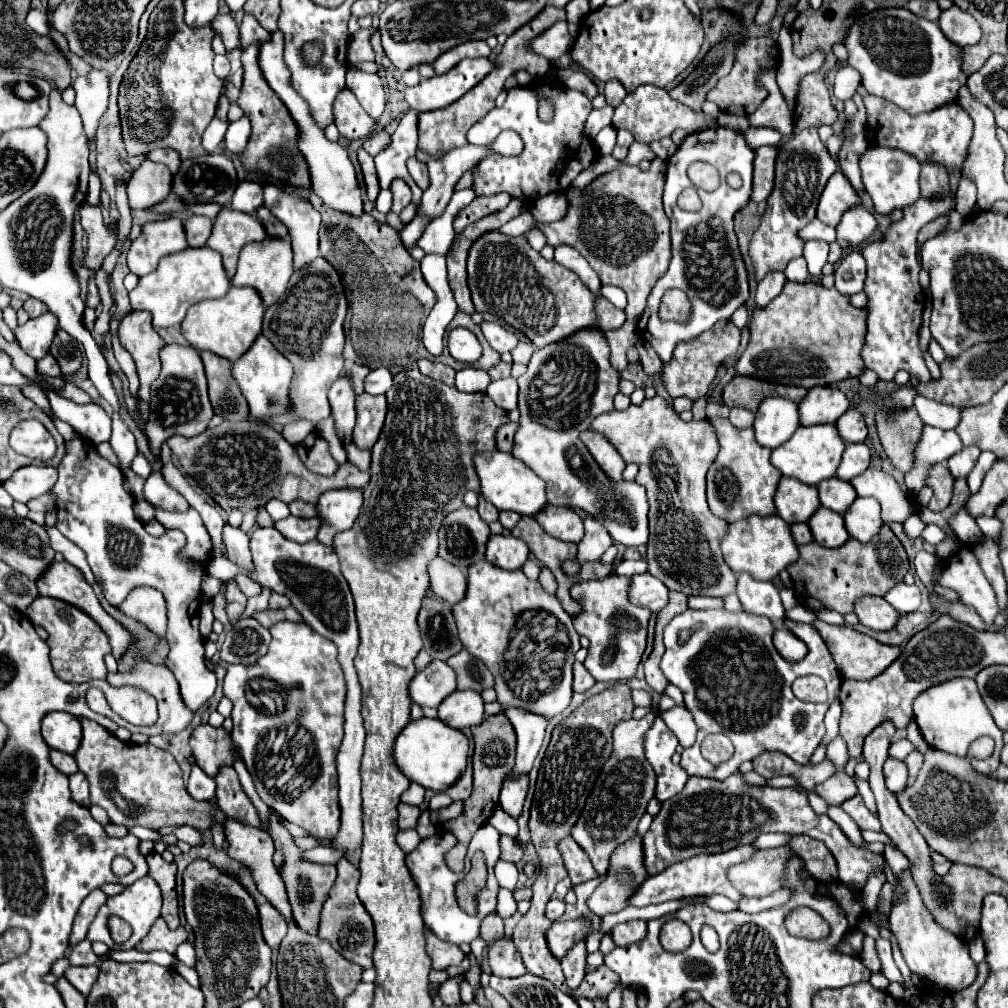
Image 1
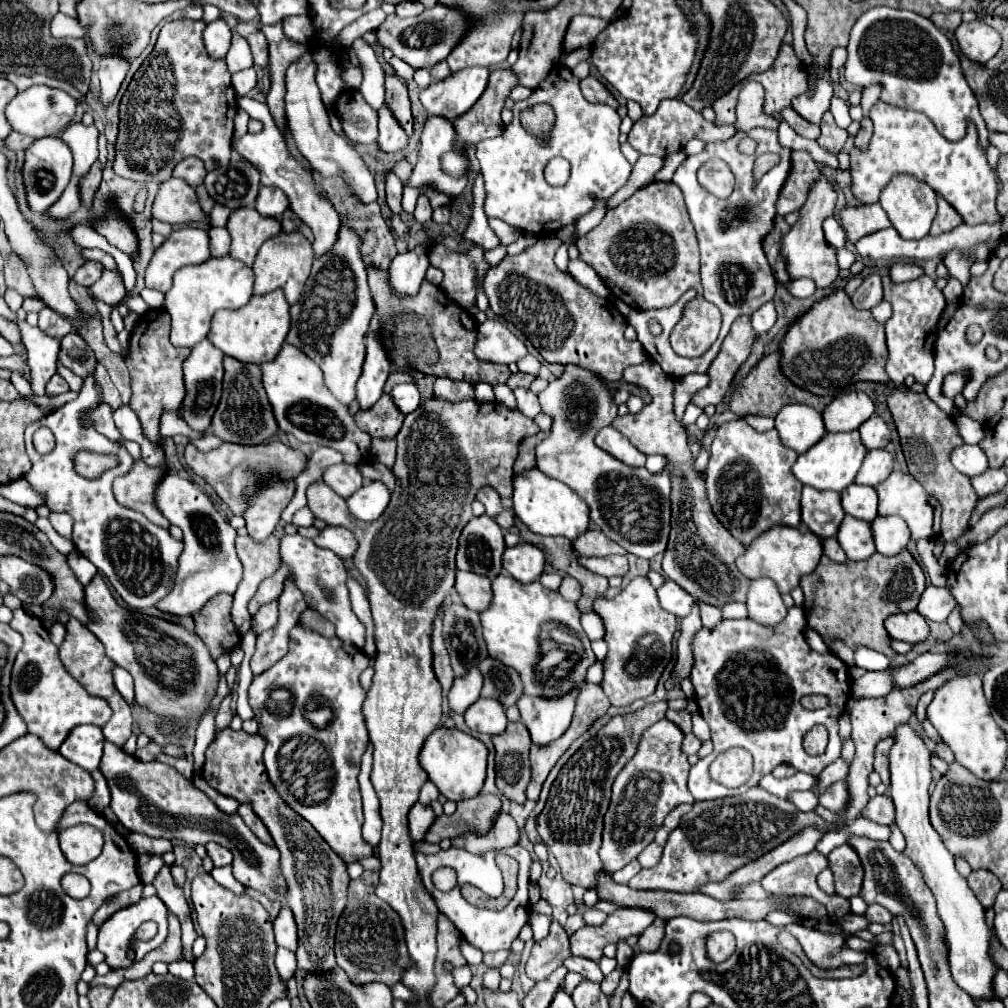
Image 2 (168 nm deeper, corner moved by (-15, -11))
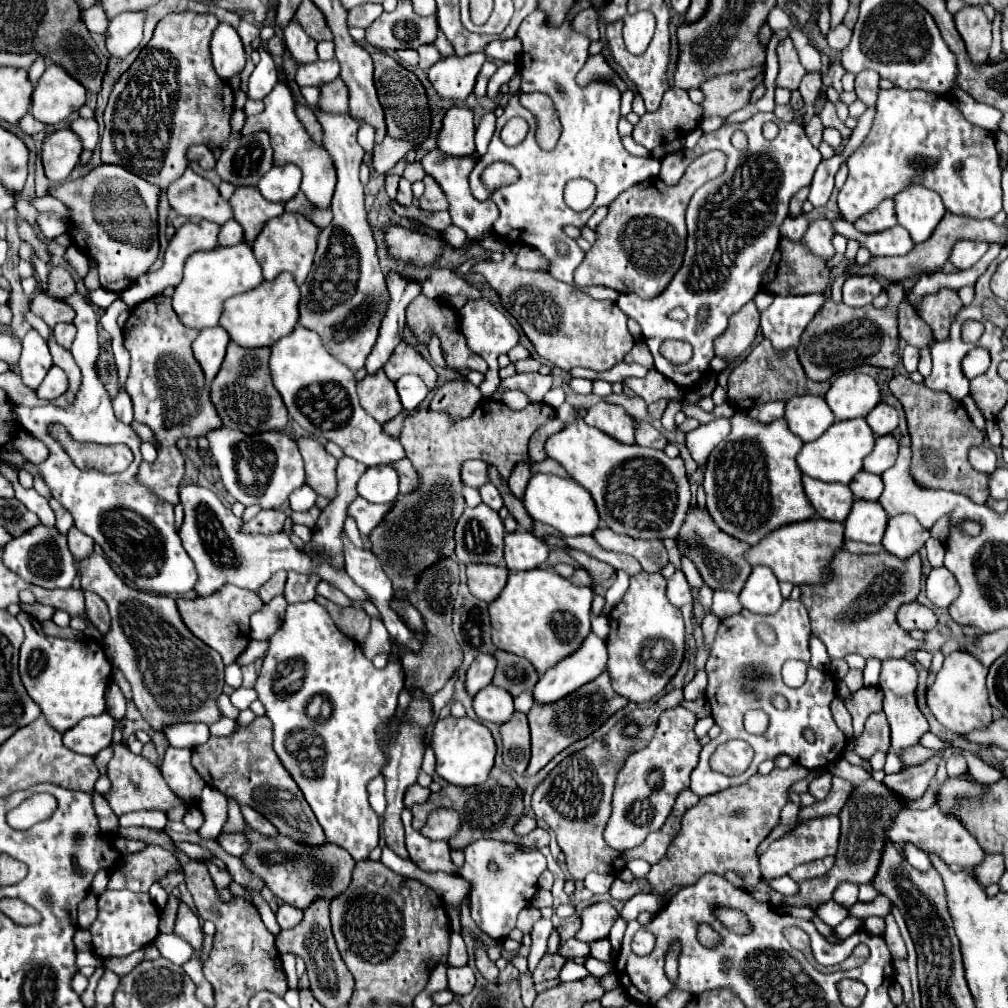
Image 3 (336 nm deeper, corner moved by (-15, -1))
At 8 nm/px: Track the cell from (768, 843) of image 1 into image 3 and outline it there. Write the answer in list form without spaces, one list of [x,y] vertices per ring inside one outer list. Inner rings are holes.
[[[930,807],[924,813],[904,809],[896,817],[892,817],[892,821],[890,821],[890,825],[888,825],[888,829],[884,833],[892,843],[902,845],[902,843],[910,841],[910,843],[918,845],[922,851],[938,853],[946,863],[960,863],[960,865],[966,867],[968,873],[972,873],[974,865],[978,865],[984,859],[984,851],[976,843],[976,839],[956,819],[944,817],[936,807]]]

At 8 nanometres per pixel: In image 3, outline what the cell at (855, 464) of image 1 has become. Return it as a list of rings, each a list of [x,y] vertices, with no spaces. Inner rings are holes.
[[[884,435],[876,439],[872,453],[864,459],[864,471],[868,473],[884,473],[888,467],[894,465],[898,455],[898,441],[892,435]]]

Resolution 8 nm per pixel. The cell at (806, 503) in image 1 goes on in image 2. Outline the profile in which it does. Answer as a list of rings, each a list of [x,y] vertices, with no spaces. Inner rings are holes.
[[[814,487],[802,489],[802,523],[818,537],[834,537],[844,515],[840,495],[834,491],[816,491]]]

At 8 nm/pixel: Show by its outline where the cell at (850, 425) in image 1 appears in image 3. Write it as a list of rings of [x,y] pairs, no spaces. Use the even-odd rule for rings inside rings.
[[[878,403],[868,415],[866,423],[870,425],[874,437],[882,437],[892,433],[898,427],[898,411],[886,403]]]

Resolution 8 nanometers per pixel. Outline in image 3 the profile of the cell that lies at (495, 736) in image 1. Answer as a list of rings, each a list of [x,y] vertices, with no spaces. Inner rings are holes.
[[[514,711],[512,719],[500,725],[502,757],[510,773],[524,773],[530,761],[530,733],[524,713]]]

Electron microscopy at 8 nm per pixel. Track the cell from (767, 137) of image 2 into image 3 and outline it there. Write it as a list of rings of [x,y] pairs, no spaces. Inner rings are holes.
[[[756,113],[744,123],[726,125],[712,133],[704,133],[694,149],[680,149],[666,155],[662,159],[660,179],[668,185],[676,185],[686,167],[696,157],[712,149],[724,151],[728,165],[722,177],[702,185],[690,199],[686,211],[688,247],[684,265],[670,281],[668,289],[660,293],[660,297],[640,299],[636,295],[620,295],[616,301],[618,307],[642,327],[642,335],[654,360],[654,369],[686,389],[696,387],[702,375],[708,373],[710,359],[714,357],[712,341],[724,333],[728,317],[752,301],[752,297],[762,289],[762,279],[768,273],[772,255],[780,243],[778,229],[788,217],[788,201],[800,187],[812,183],[814,171],[822,161],[820,151],[806,139],[802,125],[794,121],[784,123],[774,113]],[[766,121],[774,121],[780,127],[780,133],[774,141],[768,141],[762,135],[762,123]],[[736,129],[742,129],[748,135],[746,151],[736,151],[730,143],[730,137]],[[700,305],[710,309],[706,329],[698,327],[696,323],[696,309],[700,309]],[[676,307],[682,307],[688,313],[684,321],[666,319],[666,315]],[[666,339],[688,341],[693,348],[692,359],[688,363],[676,365],[662,357],[660,345]]]

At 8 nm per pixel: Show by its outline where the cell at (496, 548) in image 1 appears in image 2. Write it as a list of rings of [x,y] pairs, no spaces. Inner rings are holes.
[[[518,543],[514,547],[506,547],[502,557],[504,569],[518,581],[530,583],[536,581],[544,571],[544,553],[530,545],[530,543]]]

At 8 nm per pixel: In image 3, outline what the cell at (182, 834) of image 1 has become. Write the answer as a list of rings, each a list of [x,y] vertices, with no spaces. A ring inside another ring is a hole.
[[[222,833],[216,841],[226,853],[230,853],[234,857],[240,857],[244,853],[244,849],[248,849],[248,841],[242,833]]]

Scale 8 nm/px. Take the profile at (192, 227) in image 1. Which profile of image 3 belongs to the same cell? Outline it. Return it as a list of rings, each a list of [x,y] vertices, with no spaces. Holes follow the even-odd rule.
[[[234,219],[226,221],[220,227],[220,235],[218,235],[218,243],[220,245],[236,245],[236,243],[242,243],[242,241],[244,241],[242,239],[242,229]]]

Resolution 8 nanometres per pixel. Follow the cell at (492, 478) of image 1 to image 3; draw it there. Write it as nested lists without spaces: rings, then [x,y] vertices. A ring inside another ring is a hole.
[[[534,473],[522,497],[526,513],[540,523],[548,523],[564,535],[592,535],[598,527],[598,511],[592,495],[574,479],[564,479],[552,473]]]

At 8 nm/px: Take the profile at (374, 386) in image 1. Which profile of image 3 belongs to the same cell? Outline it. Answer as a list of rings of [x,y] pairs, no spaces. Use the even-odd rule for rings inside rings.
[[[416,375],[400,377],[396,381],[396,387],[398,387],[398,395],[400,395],[400,401],[402,401],[406,411],[414,411],[424,401],[424,397],[428,395],[428,387]]]

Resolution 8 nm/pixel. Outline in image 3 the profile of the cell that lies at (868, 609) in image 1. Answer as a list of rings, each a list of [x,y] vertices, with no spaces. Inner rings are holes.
[[[918,601],[914,603],[906,603],[898,609],[898,625],[904,629],[904,631],[912,631],[912,629],[920,629],[920,631],[930,631],[934,625],[936,625],[936,615],[920,605]]]

